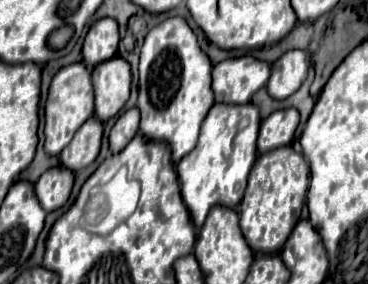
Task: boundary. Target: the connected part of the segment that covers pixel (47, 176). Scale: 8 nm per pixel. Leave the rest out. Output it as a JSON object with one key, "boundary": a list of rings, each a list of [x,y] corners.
{"boundary":[[[54,166],[40,176],[40,180],[34,184],[34,190],[42,208],[46,212],[52,212],[68,200],[72,184],[74,184],[74,172],[64,166]]]}

